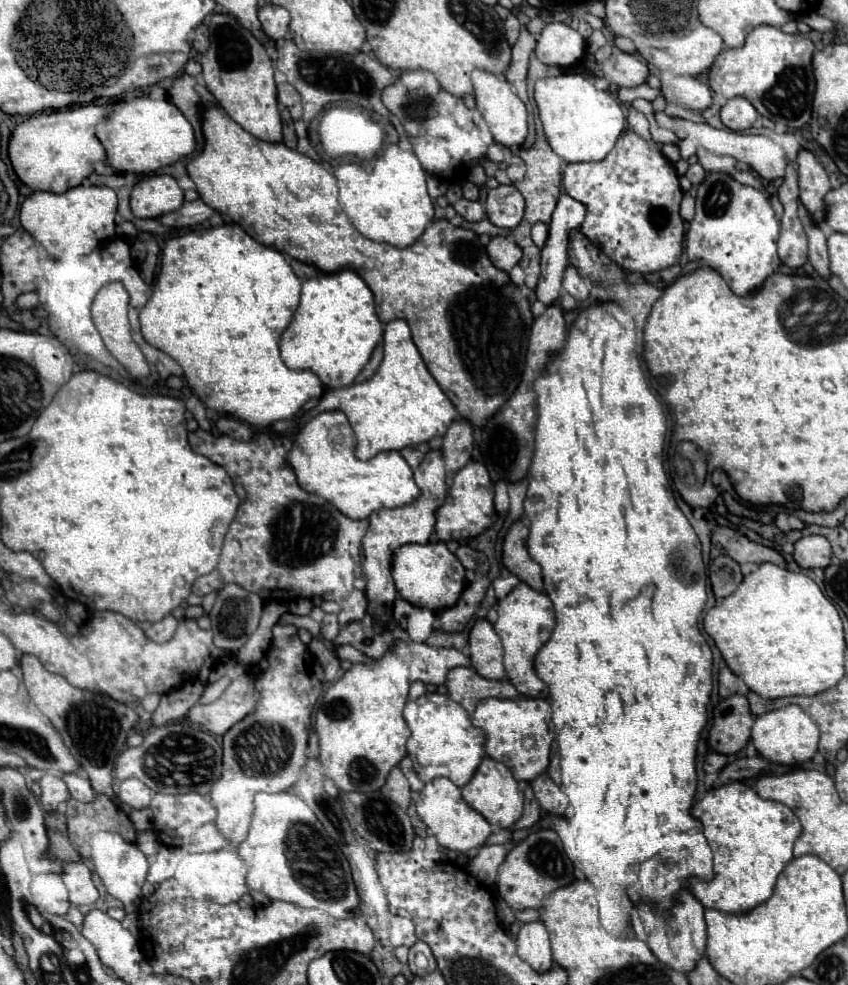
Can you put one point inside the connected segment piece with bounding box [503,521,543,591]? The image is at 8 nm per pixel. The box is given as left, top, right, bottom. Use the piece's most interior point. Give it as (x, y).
(515, 557)

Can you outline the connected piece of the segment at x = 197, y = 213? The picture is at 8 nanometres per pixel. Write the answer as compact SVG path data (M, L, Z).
M197 199L193 203L183 203L183 207L177 209L175 213L165 213L161 217L161 223L167 227L193 227L209 219L211 213L213 211L201 199Z

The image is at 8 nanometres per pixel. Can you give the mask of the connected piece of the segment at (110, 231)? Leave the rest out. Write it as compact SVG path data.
M79 185L61 195L35 191L21 203L19 223L53 257L67 259L67 257L89 255L103 239L111 239L115 235L115 215L117 215L117 197L111 187Z

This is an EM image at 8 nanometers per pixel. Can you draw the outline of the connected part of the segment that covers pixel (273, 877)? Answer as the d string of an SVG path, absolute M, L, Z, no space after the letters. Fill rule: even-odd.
M293 791L255 795L251 829L237 853L249 867L247 885L271 899L321 909L335 919L349 917L359 905L347 859L343 859L311 807Z

